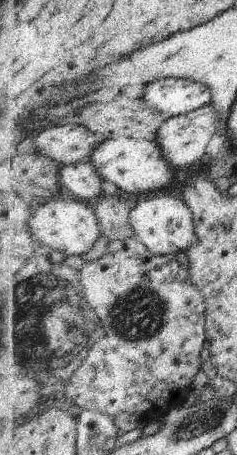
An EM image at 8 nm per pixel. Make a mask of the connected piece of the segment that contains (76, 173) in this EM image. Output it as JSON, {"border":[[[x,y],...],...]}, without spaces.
{"border":[[[91,158],[77,164],[64,165],[61,176],[62,186],[84,201],[95,203],[105,192],[104,178]]]}

